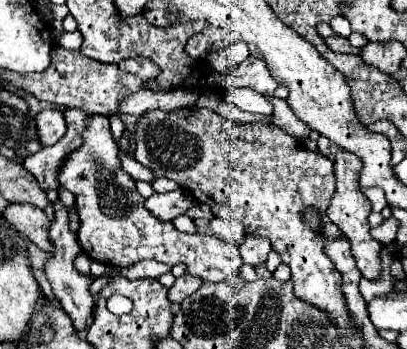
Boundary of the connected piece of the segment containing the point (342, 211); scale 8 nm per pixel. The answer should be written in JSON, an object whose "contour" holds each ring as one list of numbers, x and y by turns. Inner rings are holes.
{"contour":[[319,137,317,141,319,151,323,155,333,155,335,157,335,179,337,179,337,189,335,195,331,199,331,205,327,209,327,217,347,235,349,243,351,243,351,255,355,257,357,269,361,271,363,277,367,279,379,279,381,277,381,249,383,245,371,237,369,233,369,213,371,213,371,203,369,199,359,191,359,173,361,173,361,159,349,151,343,151,341,147,335,147,327,137]]}

